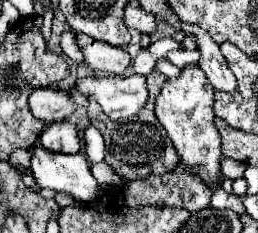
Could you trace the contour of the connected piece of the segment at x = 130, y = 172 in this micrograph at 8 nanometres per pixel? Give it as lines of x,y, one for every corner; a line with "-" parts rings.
153,70
149,74
149,100
143,108
143,112
135,114
129,120
111,120
101,108
99,104
95,104
95,100
89,102
87,106
87,114
91,124
103,134
105,138
105,162
121,176
125,176
127,180
139,180
151,174
163,174
173,170
179,164
179,154
175,154
175,148
171,144
171,138
167,136
167,132
163,132
163,126
157,122
153,106
155,106
155,98
163,86
163,82
167,80
167,76
163,76
161,72

